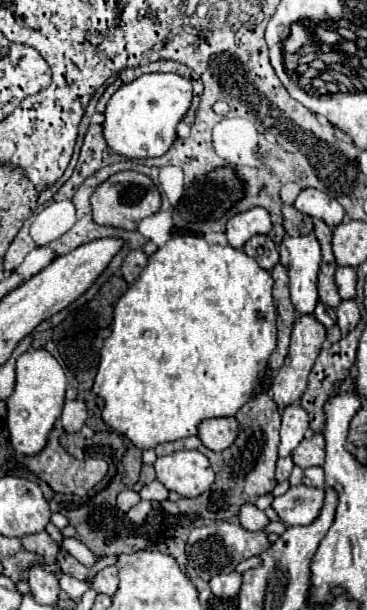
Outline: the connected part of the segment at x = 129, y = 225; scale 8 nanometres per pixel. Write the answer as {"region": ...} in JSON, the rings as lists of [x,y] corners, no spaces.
{"region":[[[120,171],[94,191],[94,195],[90,197],[90,203],[92,203],[96,223],[134,231],[144,217],[150,217],[152,213],[156,213],[160,209],[162,199],[160,199],[160,191],[152,183],[152,179],[148,179],[146,175],[134,173],[134,171]]]}

